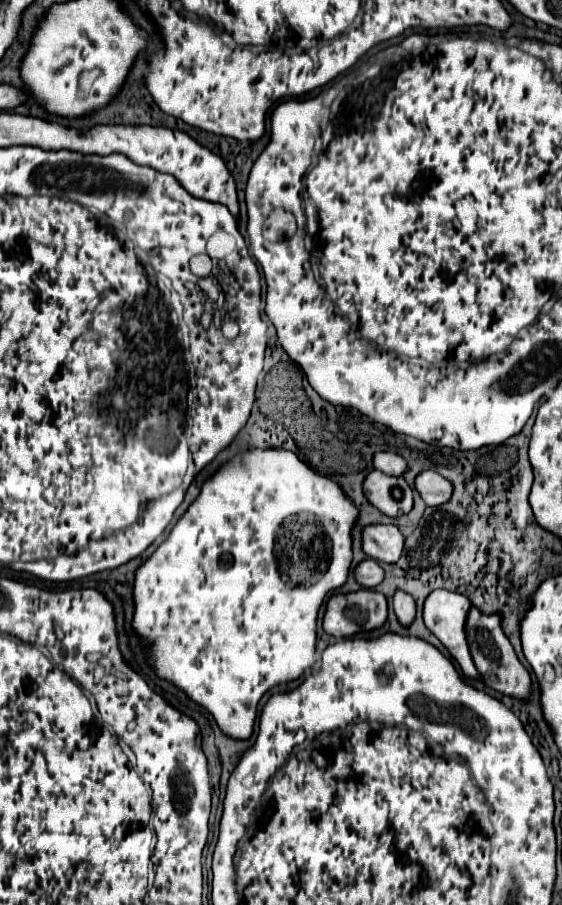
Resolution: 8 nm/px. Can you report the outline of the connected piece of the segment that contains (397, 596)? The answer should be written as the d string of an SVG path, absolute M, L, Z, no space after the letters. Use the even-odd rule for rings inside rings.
M397 590L393 597L392 608L399 622L407 627L413 622L416 615L416 604L411 595Z

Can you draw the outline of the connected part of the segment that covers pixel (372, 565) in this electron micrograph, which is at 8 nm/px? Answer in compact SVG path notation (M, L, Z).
M369 558L369 560L365 560L365 562L361 562L361 564L357 566L355 578L357 578L357 582L359 582L361 586L365 586L365 588L375 588L377 584L383 582L385 572L383 572L383 568L379 566L377 560L371 560L371 558Z

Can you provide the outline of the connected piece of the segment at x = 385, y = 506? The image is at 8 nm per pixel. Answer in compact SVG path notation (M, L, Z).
M373 470L365 478L363 488L371 504L391 518L413 510L413 488L405 482L405 478L395 478Z

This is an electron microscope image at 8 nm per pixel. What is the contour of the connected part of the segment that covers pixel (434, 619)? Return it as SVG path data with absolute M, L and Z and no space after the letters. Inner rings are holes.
M433 590L423 606L423 620L425 626L441 640L441 644L449 650L449 654L459 662L459 668L463 670L463 674L471 680L481 680L479 670L475 668L473 660L471 660L471 652L469 652L469 644L467 644L467 636L465 636L465 622L467 622L467 608L471 608L471 602L467 596L457 594L457 592L449 592L449 590Z

